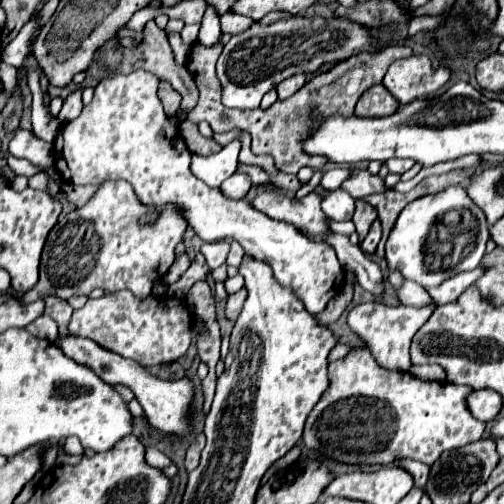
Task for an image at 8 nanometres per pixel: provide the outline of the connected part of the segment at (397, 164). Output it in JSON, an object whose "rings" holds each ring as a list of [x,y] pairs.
{"rings":[[[392,158],[386,162],[386,166],[390,168],[392,174],[404,174],[406,170],[410,170],[414,166],[412,160],[402,160],[402,158]]]}

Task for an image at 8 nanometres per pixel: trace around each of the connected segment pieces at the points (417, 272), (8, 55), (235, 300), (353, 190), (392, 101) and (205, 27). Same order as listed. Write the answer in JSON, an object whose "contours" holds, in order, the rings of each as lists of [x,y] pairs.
{"contours":[[[[448,186],[442,192],[410,202],[402,210],[386,242],[388,268],[400,270],[404,278],[416,280],[424,288],[438,286],[460,272],[474,270],[484,258],[488,238],[484,212],[468,198],[462,186]]],[[[30,18],[24,28],[20,30],[20,34],[2,50],[2,60],[14,68],[18,68],[22,64],[22,60],[26,58],[26,52],[28,52],[28,42],[30,42],[30,36],[32,32],[36,30],[36,18]]],[[[242,288],[240,292],[228,296],[228,302],[226,302],[226,320],[230,322],[236,322],[240,310],[242,310],[242,304],[244,304],[244,298],[246,298],[246,288]]],[[[366,168],[352,172],[344,182],[342,188],[352,196],[352,198],[364,198],[368,194],[376,194],[376,192],[386,192],[384,182],[380,180],[380,176],[372,176]]],[[[376,84],[376,86],[368,88],[362,94],[360,102],[356,104],[356,112],[354,114],[380,118],[380,116],[394,114],[398,108],[400,108],[400,102],[382,84]]],[[[208,6],[202,20],[198,42],[204,42],[206,46],[214,46],[218,38],[220,38],[220,18],[218,18],[218,12],[212,6]]]]}

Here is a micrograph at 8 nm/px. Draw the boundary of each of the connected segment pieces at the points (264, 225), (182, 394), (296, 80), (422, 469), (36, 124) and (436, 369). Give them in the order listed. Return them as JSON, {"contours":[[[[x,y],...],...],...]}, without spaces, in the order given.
{"contours":[[[[134,70],[130,74],[110,74],[108,78],[102,78],[100,84],[94,88],[94,98],[88,106],[84,106],[82,114],[64,124],[62,132],[56,140],[58,158],[64,158],[60,166],[60,174],[68,184],[74,186],[86,186],[86,184],[102,184],[106,180],[126,180],[132,184],[136,198],[148,208],[148,212],[140,218],[142,224],[152,224],[158,220],[166,204],[174,204],[188,228],[194,230],[194,234],[204,242],[216,242],[216,240],[236,240],[244,246],[246,254],[254,260],[266,262],[274,270],[274,278],[280,286],[288,286],[304,298],[304,304],[312,316],[324,312],[328,300],[344,286],[344,268],[340,266],[336,252],[330,246],[310,242],[306,236],[302,236],[292,224],[288,222],[272,222],[270,218],[264,218],[258,210],[252,210],[248,202],[226,198],[218,188],[210,188],[204,182],[200,182],[190,172],[190,150],[180,138],[178,126],[174,126],[168,116],[164,114],[162,102],[158,100],[158,78],[146,70]]],[[[60,338],[60,348],[62,352],[72,358],[76,364],[92,368],[92,372],[102,378],[104,382],[116,386],[124,384],[132,388],[136,394],[136,400],[144,408],[146,420],[156,428],[164,430],[168,434],[186,434],[190,430],[190,402],[192,402],[192,382],[188,378],[182,380],[160,380],[158,376],[152,376],[144,366],[140,366],[134,360],[124,360],[118,354],[112,354],[100,346],[94,346],[94,342],[88,342],[88,338]]],[[[296,74],[296,76],[292,76],[292,78],[284,80],[284,82],[280,82],[280,84],[276,86],[278,98],[280,98],[280,100],[290,98],[292,94],[296,94],[296,92],[304,86],[304,82],[306,82],[306,76],[304,76],[304,74]]],[[[398,460],[396,464],[414,478],[414,486],[416,486],[416,488],[422,488],[422,486],[426,484],[428,472],[430,472],[430,468],[428,468],[426,464],[416,462],[416,460]]],[[[30,70],[28,72],[28,86],[30,86],[32,98],[34,98],[34,102],[32,102],[32,132],[46,142],[54,142],[62,122],[58,118],[48,116],[48,108],[44,104],[44,94],[38,88],[36,80],[38,80],[38,74],[34,70]]],[[[436,364],[432,366],[412,366],[410,372],[422,380],[444,380],[444,370]]]]}

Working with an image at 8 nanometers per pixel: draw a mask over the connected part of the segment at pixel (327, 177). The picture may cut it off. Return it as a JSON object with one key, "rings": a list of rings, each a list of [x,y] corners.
{"rings":[[[334,166],[334,168],[330,168],[330,170],[326,170],[326,172],[322,174],[320,186],[322,186],[324,190],[334,190],[334,188],[338,188],[340,182],[348,176],[348,172],[350,172],[350,168],[346,168],[346,166]]]}

